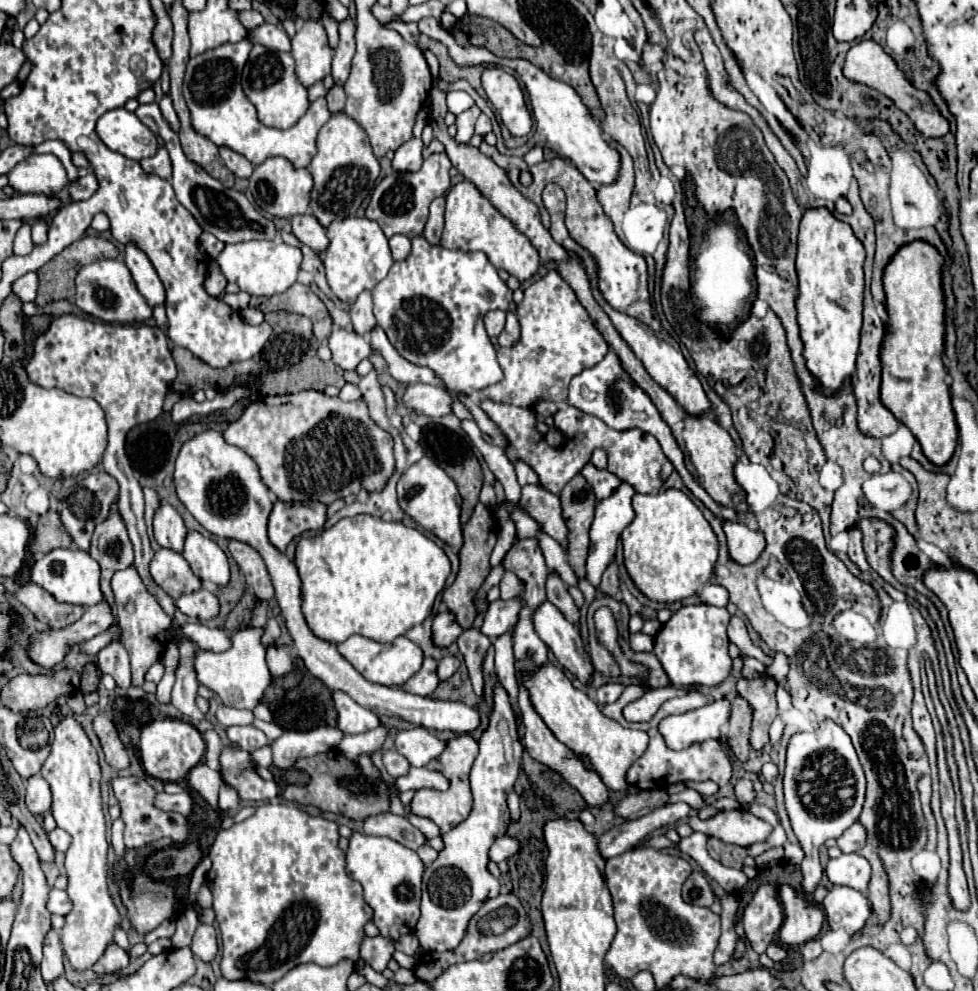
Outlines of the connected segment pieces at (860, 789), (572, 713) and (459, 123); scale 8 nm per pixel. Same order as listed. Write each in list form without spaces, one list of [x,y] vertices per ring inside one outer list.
[[[823,722],[817,732],[795,734],[787,748],[787,768],[783,776],[785,808],[799,844],[805,850],[803,890],[813,892],[823,870],[819,864],[819,846],[829,838],[839,838],[857,818],[865,802],[865,774],[857,760],[851,738],[841,726]]]
[[[545,664],[537,668],[527,680],[531,702],[549,730],[555,734],[559,742],[569,746],[579,756],[587,756],[591,768],[601,776],[603,784],[615,792],[627,792],[631,784],[627,784],[627,768],[647,750],[649,736],[643,730],[623,728],[619,722],[607,718],[597,702],[593,702],[583,690],[577,690],[569,678],[553,664]]]
[[[473,106],[473,108],[465,110],[463,114],[456,116],[455,125],[457,128],[457,136],[455,136],[455,140],[457,142],[469,142],[471,140],[473,126],[475,126],[475,120],[477,120],[479,114],[481,114],[481,110],[477,106]]]

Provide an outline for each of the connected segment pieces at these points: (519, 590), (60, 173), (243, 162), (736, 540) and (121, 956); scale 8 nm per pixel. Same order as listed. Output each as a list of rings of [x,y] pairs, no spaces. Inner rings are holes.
[[[505,572],[505,576],[499,582],[499,588],[501,588],[501,600],[506,601],[511,600],[511,598],[519,598],[523,603],[525,586],[513,572]]]
[[[31,154],[27,160],[19,162],[7,176],[9,184],[19,194],[57,194],[69,184],[61,160],[53,154]]]
[[[219,148],[221,152],[221,158],[225,162],[225,166],[239,178],[249,178],[251,172],[253,172],[253,164],[245,158],[245,156],[239,156],[239,152],[231,150],[231,148]]]
[[[723,516],[723,530],[727,534],[729,554],[737,564],[743,564],[743,566],[753,564],[765,550],[763,534],[751,532],[747,526],[743,526],[737,520],[729,520]]]
[[[113,944],[113,946],[107,948],[103,958],[91,970],[97,972],[97,974],[115,974],[115,972],[119,972],[119,970],[123,970],[127,966],[129,966],[127,952],[123,952],[117,944]]]

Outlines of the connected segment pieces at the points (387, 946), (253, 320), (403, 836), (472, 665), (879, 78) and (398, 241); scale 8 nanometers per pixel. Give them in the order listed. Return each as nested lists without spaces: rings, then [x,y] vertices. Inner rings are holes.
[[[363,940],[361,944],[361,958],[375,970],[383,972],[387,962],[393,956],[393,942],[391,940]]]
[[[247,306],[247,308],[241,310],[241,318],[243,318],[247,324],[261,324],[261,322],[263,322],[263,312],[259,312],[259,308]]]
[[[379,814],[379,816],[371,816],[365,820],[365,834],[371,836],[387,836],[397,840],[399,844],[417,850],[421,846],[433,846],[435,850],[443,848],[441,838],[427,838],[421,830],[417,830],[415,826],[411,826],[405,818],[395,816],[395,814]]]
[[[479,628],[463,630],[463,634],[457,640],[461,654],[465,656],[465,664],[469,668],[469,676],[473,682],[473,690],[477,696],[483,694],[483,674],[481,674],[481,660],[485,656],[485,650],[491,644],[489,636],[483,636]]]
[[[861,40],[857,42],[855,46],[851,46],[851,50],[847,52],[847,58],[845,58],[845,68],[843,68],[843,74],[849,78],[849,80],[855,80],[855,82],[861,82],[861,84],[867,84],[879,92],[883,92],[885,96],[889,96],[909,118],[911,122],[915,124],[915,128],[923,134],[923,136],[931,136],[931,138],[941,138],[949,132],[949,122],[947,118],[937,110],[937,106],[933,104],[933,100],[929,98],[927,92],[923,90],[917,90],[907,78],[905,74],[899,70],[897,62],[883,50],[883,46],[875,40]]]
[[[391,236],[389,246],[395,260],[405,260],[411,254],[411,240],[407,236]]]

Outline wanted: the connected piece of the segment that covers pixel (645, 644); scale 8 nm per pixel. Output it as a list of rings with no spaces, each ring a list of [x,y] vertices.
[[[637,632],[631,636],[631,648],[635,652],[651,652],[653,650],[653,638],[649,634],[643,634],[643,632]]]

